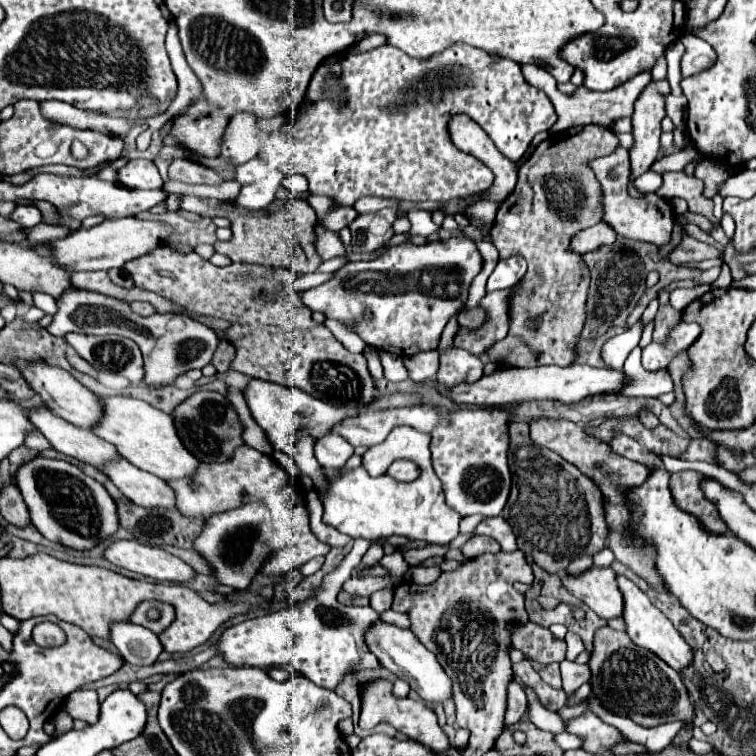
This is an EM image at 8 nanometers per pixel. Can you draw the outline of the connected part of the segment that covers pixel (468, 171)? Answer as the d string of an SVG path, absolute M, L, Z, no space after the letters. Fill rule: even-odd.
M454 44L452 48L444 50L442 54L436 54L434 58L428 58L428 60L416 60L416 58L410 58L406 54L402 54L402 50L396 50L394 46L378 46L374 48L372 52L366 52L366 54L348 54L344 60L342 60L342 78L340 82L344 84L346 88L346 96L348 96L348 106L342 108L342 110L336 110L336 106L332 102L314 102L310 104L308 108L308 114L296 124L296 126L282 126L280 130L272 132L268 138L266 138L266 146L258 150L258 158L260 160L266 160L266 162L274 162L276 168L280 168L284 174L302 174L308 178L310 182L310 194L320 194L320 196L328 196L332 198L338 206L354 206L354 202L362 196L382 196L382 198L400 198L400 200L410 200L410 202L426 202L426 200L438 200L438 202L446 202L446 200L452 200L452 198L460 198L460 196L470 196L470 194L476 194L476 192L482 192L486 188L492 186L492 170L488 166L484 166L478 158L472 158L472 154L466 154L462 150L458 150L448 134L448 122L454 114L466 114L470 116L496 144L496 148L506 156L506 158L512 158L512 160L520 160L532 138L542 132L542 130L550 130L558 116L556 116L556 110L552 106L552 102L548 100L548 96L530 86L522 72L520 72L520 66L512 60L506 60L506 58L496 58L496 56L490 56L486 54L484 50L476 50L468 44Z

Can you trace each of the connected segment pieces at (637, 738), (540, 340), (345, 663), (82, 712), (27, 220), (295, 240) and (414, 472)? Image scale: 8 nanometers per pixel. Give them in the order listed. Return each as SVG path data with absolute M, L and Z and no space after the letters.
M594 700L594 704L590 704L592 712L598 714L606 724L612 724L616 726L628 740L632 742L638 742L638 744L644 744L650 752L660 752L664 750L668 744L670 744L673 737L684 727L683 721L676 721L671 723L665 723L650 730L642 728L642 726L636 726L632 720L624 718L624 716L614 716L612 712L606 712L602 706L598 706L598 702Z
M574 126L572 130L564 130L564 132L558 132L558 134L552 134L550 138L546 138L534 152L532 156L522 164L522 170L518 174L518 184L516 184L516 190L500 204L500 210L496 214L496 220L494 220L494 226L492 226L492 240L494 240L494 246L498 248L500 252L500 258L508 258L512 254L520 254L526 258L528 262L528 272L524 274L524 278L516 284L516 294L510 298L510 332L504 340L496 342L496 346L492 346L486 354L490 360L494 362L510 362L512 366L548 366L548 364L556 364L556 366L570 366L574 360L576 360L576 342L578 342L578 336L584 328L584 320L586 320L586 296L588 296L588 284L590 284L590 272L588 268L584 266L582 258L578 254L570 254L568 252L568 244L570 244L570 238L578 232L578 230L584 230L584 228L590 228L594 226L596 222L600 222L600 184L596 182L596 176L592 174L592 170L588 168L588 162L594 160L594 158L600 158L600 156L606 156L610 152L614 152L616 148L620 146L618 138L614 136L614 132L610 128L604 128L604 126Z
M356 538L352 552L344 558L338 570L328 574L324 578L322 588L318 594L306 602L297 603L287 609L266 614L254 620L246 620L242 624L236 624L228 628L220 640L216 642L220 654L226 658L226 662L236 666L258 666L258 668L274 668L274 666L292 666L294 672L310 678L314 684L334 690L336 684L342 680L342 676L350 670L362 670L362 668L378 668L378 658L366 648L366 642L362 638L364 630L370 626L370 622L378 620L380 614L372 608L362 606L344 606L336 600L336 594L344 584L352 568L360 564L364 552L370 548L372 540Z
M76 690L68 696L65 710L73 719L84 720L88 724L96 724L98 712L100 712L98 694L94 690Z
M16 206L16 210L10 214L10 220L16 220L18 224L32 228L32 226L40 224L42 212L36 206Z
M184 196L182 210L204 214L204 216L228 216L232 226L232 238L226 242L216 242L215 252L228 256L232 262L248 262L248 264L266 264L266 266L282 266L296 270L298 274L308 274L318 268L322 262L314 248L314 224L316 224L316 212L306 202L296 198L288 212L274 212L268 216L258 216L256 212L248 212L244 208L234 206L234 212L220 212L216 208L210 208L196 196Z
M396 460L390 468L388 468L388 474L396 480L416 480L420 476L420 468L412 462L412 460Z

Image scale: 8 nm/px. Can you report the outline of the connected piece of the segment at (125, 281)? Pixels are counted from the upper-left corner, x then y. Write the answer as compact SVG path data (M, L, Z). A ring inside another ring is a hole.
M111 269L110 271L110 277L113 281L113 283L115 283L116 285L125 288L125 289L131 289L134 287L134 283L132 281L132 279L130 278L130 276L128 275L127 278L126 273L122 274L122 269Z

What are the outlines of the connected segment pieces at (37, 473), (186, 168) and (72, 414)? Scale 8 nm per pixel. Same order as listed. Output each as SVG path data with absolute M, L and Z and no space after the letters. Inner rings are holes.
M36 456L16 470L14 480L28 504L32 524L50 542L60 542L76 550L90 550L98 542L110 538L118 528L116 504L106 488L74 464Z
M186 158L174 160L170 164L170 180L180 180L186 184L220 184L222 182L216 172Z
M20 362L20 364L14 364L14 366L22 372L22 378L40 396L40 400L46 404L46 408L52 410L54 414L62 416L64 420L72 422L74 426L92 428L96 424L96 420L102 416L102 404L100 404L98 396L94 392L90 392L88 388L84 388L66 370L60 370L56 366L48 366L46 362Z

